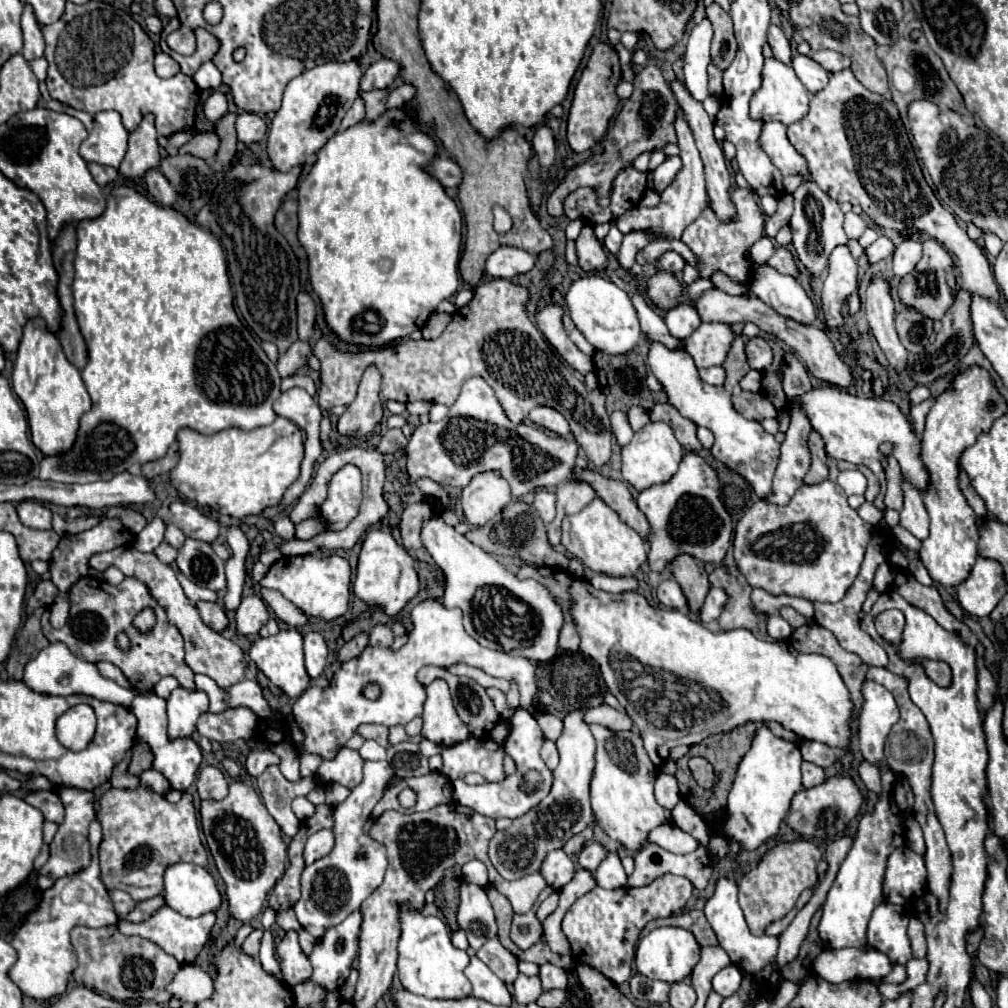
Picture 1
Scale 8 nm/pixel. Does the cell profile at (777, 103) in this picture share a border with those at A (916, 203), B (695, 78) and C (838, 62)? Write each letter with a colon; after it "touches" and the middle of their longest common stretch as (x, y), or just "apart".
A: touches (805, 115)
B: apart
C: apart

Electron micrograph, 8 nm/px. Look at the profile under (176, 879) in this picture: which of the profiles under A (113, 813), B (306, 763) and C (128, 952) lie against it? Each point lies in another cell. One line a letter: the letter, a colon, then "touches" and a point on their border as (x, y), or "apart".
A: touches (174, 864)
B: apart
C: apart

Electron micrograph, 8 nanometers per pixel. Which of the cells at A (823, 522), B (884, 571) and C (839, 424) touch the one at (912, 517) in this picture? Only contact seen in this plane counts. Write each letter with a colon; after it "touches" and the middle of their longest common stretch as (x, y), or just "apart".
A: apart
B: apart
C: touches (912, 485)

